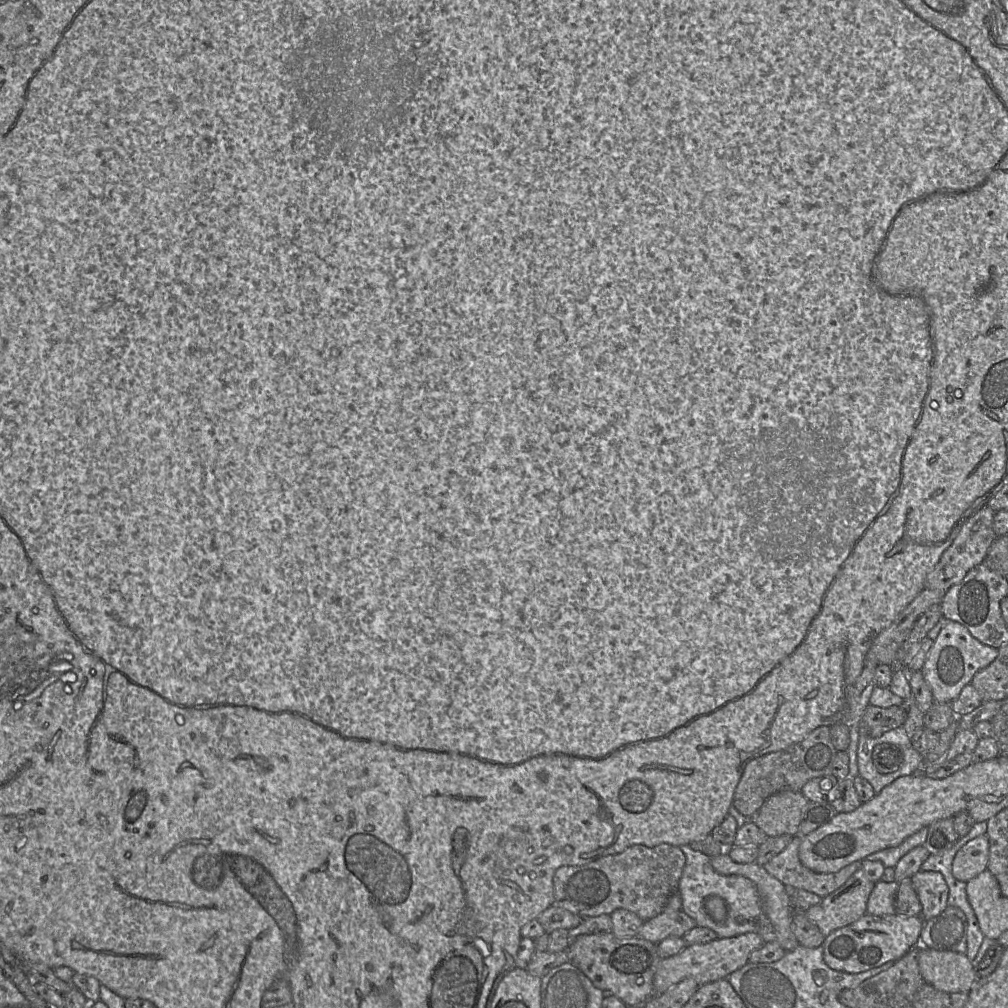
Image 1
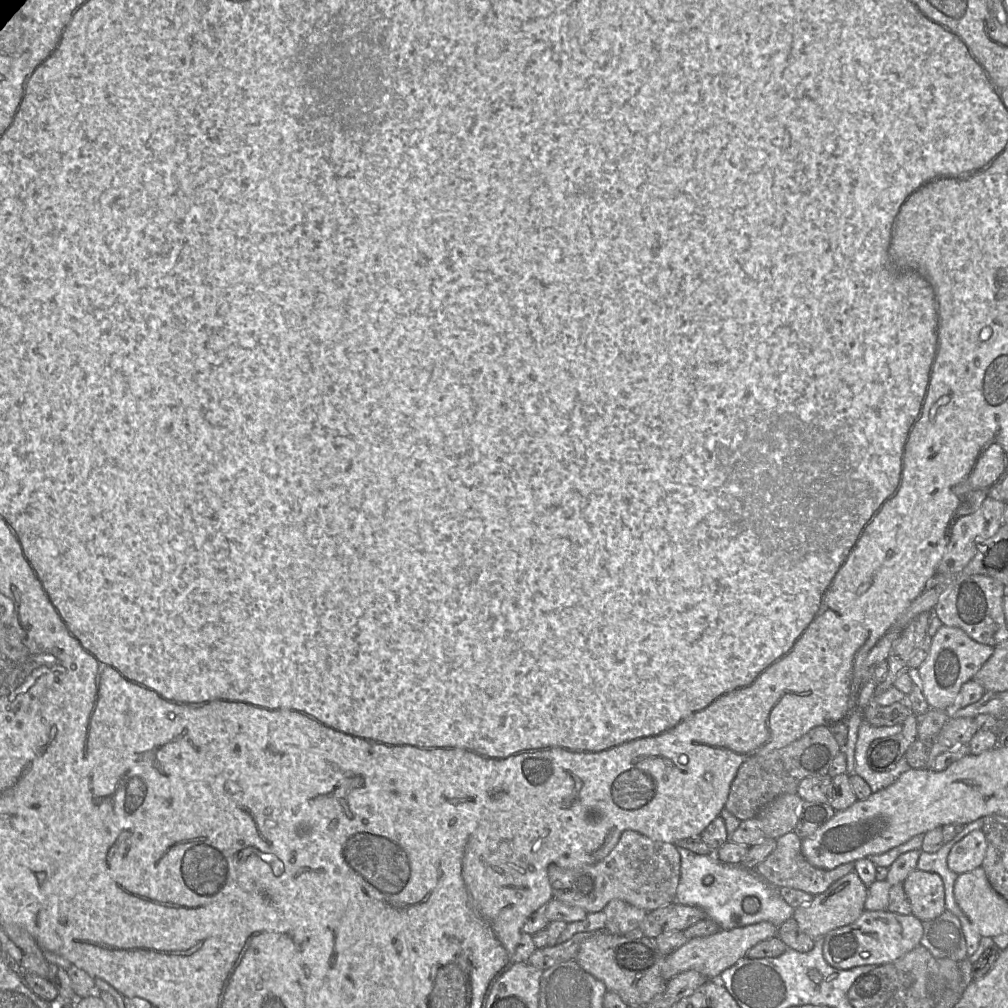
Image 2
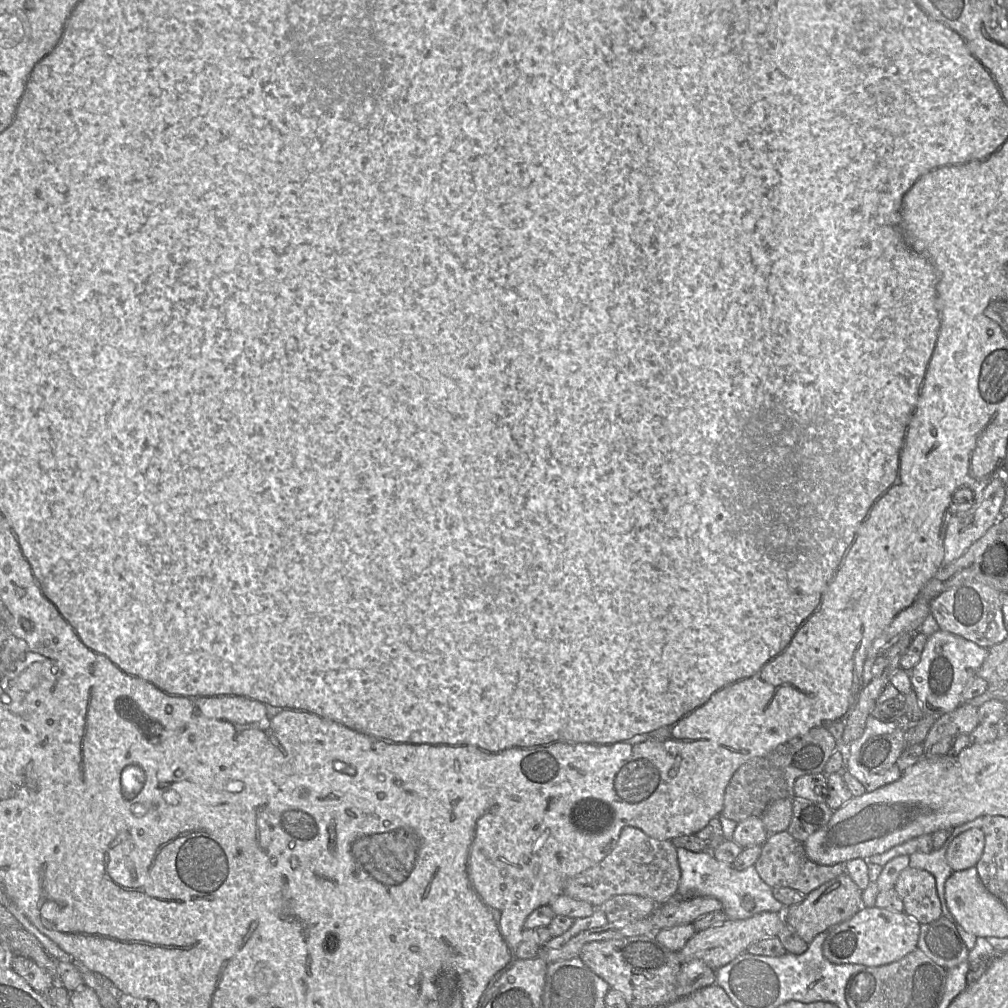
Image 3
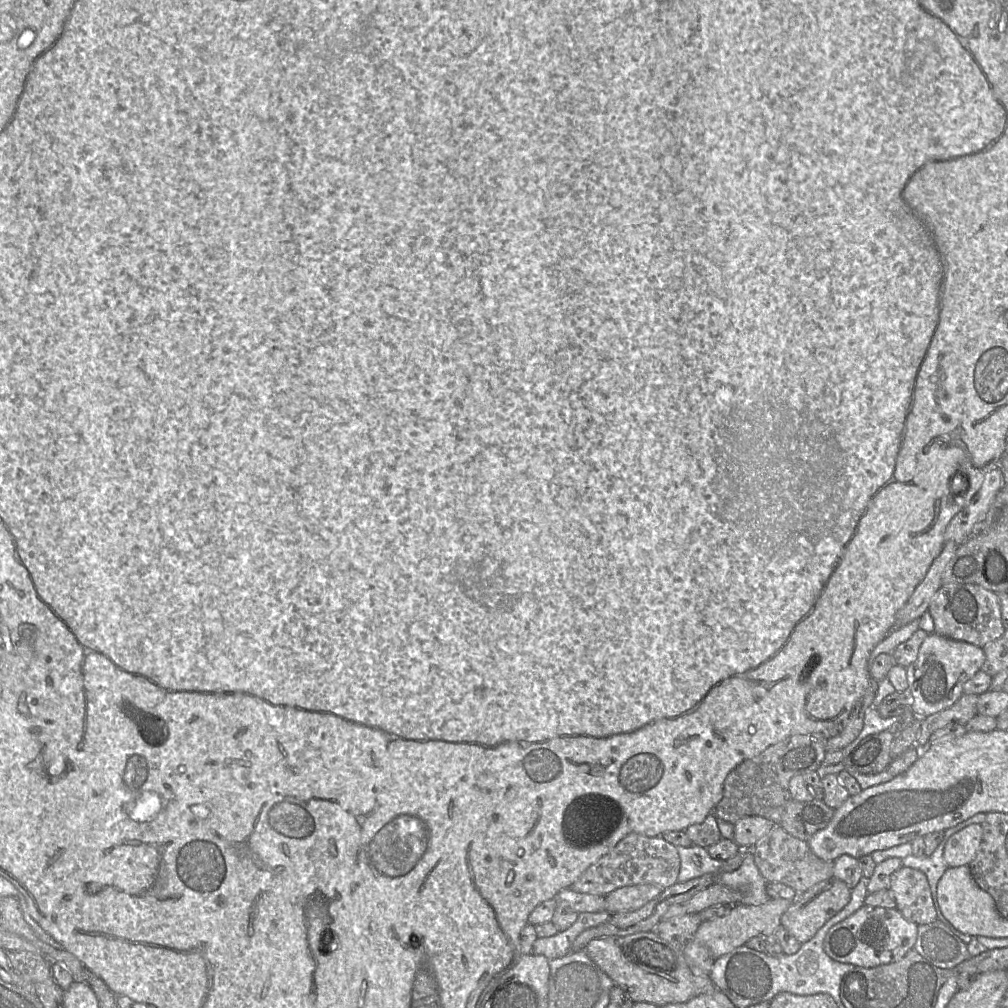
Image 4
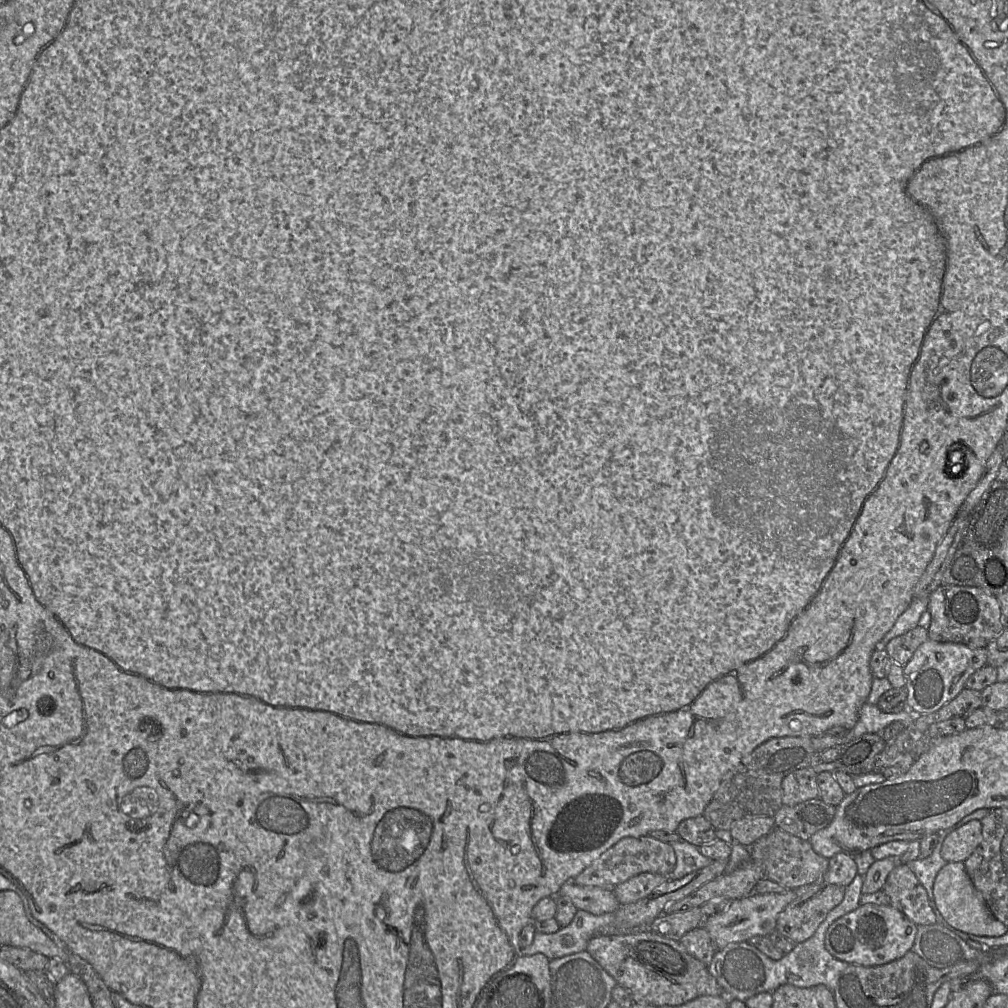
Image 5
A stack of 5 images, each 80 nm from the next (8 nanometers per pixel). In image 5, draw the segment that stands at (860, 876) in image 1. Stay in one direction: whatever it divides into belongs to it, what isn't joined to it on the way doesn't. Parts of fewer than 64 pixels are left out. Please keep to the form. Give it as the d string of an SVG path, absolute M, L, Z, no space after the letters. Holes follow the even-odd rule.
M817 881L815 883L795 889L796 897L779 913L776 930L795 945L810 938L826 918L827 914L844 898L844 888Z

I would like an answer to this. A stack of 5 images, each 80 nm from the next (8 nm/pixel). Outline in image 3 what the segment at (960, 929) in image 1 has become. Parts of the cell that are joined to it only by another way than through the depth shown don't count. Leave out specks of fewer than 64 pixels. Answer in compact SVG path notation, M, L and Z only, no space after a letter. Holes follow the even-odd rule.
M941 916L937 920L921 924L917 949L924 952L930 959L945 969L968 961L969 950L952 922Z

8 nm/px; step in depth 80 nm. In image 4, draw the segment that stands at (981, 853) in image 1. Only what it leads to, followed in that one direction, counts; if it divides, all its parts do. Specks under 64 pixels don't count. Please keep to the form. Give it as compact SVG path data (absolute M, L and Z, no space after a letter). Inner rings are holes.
M975 823L954 833L944 847L944 860L949 867L969 865L975 858L982 840L982 826Z

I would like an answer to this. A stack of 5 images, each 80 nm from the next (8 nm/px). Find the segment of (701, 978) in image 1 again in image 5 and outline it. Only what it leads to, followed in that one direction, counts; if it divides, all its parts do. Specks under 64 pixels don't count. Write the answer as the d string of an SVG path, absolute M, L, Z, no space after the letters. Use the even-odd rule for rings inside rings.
M786 890L784 893L753 892L745 897L732 900L724 912L706 917L701 926L707 930L718 949L731 943L749 941L755 936L768 936L776 930L779 913L795 897L795 890Z

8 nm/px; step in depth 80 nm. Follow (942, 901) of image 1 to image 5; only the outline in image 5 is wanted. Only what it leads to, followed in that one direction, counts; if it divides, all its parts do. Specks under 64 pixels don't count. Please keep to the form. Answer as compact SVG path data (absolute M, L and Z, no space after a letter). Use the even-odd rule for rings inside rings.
M897 863L889 873L883 891L889 897L890 905L901 911L917 926L937 922L925 887L907 863Z

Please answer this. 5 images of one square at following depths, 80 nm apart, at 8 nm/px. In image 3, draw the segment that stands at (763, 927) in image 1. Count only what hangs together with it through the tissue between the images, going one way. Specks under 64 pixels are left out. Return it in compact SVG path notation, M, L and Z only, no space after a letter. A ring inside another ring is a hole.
M678 847L677 856L680 866L677 895L681 899L698 896L714 897L722 903L722 910L730 920L746 919L764 911L784 913L787 908L773 896L772 888L759 876L754 865L737 870L731 864L717 860L707 850L693 852ZM746 895L751 896L755 902L752 910L746 910L742 905Z

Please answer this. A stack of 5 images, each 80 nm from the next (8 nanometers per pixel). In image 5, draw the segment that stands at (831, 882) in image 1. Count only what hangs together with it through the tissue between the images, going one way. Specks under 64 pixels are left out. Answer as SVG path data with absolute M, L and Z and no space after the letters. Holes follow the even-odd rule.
M774 828L749 849L751 860L763 865L765 877L777 882L787 890L795 890L822 881L822 877L828 869L829 859L815 852L809 840L803 840L779 828Z

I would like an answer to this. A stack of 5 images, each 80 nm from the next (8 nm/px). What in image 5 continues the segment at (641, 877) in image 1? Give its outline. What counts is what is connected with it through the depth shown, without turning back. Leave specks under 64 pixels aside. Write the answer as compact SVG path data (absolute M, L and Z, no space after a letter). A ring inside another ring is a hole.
M650 835L625 837L606 850L598 859L586 867L573 881L580 886L597 886L614 889L633 876L649 872L670 876L676 865L675 851L670 843Z

